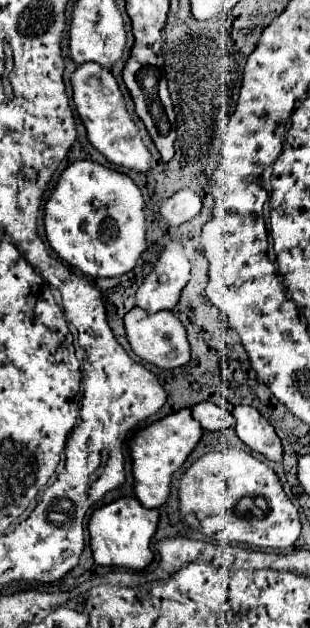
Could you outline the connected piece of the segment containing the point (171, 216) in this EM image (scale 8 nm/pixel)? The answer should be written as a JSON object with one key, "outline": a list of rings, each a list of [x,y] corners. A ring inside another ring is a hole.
{"outline":[[[181,189],[181,191],[173,193],[159,207],[161,217],[169,225],[181,225],[181,223],[193,219],[199,211],[201,211],[201,199],[199,199],[197,193],[193,193],[189,189]]]}

